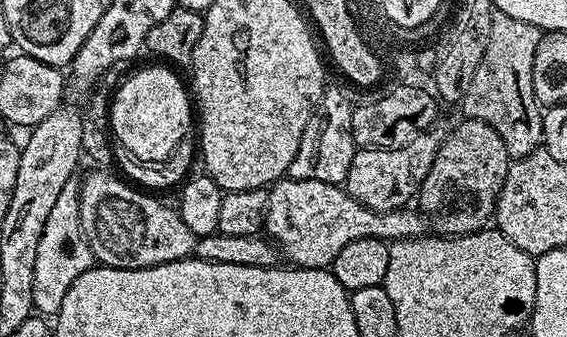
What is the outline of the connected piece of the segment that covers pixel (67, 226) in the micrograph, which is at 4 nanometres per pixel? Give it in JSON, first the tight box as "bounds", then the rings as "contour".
{"bounds":[32,178,96,318],"contour":[[[73,178],[57,195],[56,202],[49,211],[48,220],[44,222],[43,233],[37,247],[32,298],[35,309],[46,318],[57,317],[60,306],[64,306],[64,294],[68,294],[68,286],[72,286],[72,282],[76,282],[80,274],[84,274],[96,264],[86,235],[82,233],[78,186],[79,181]]]}

